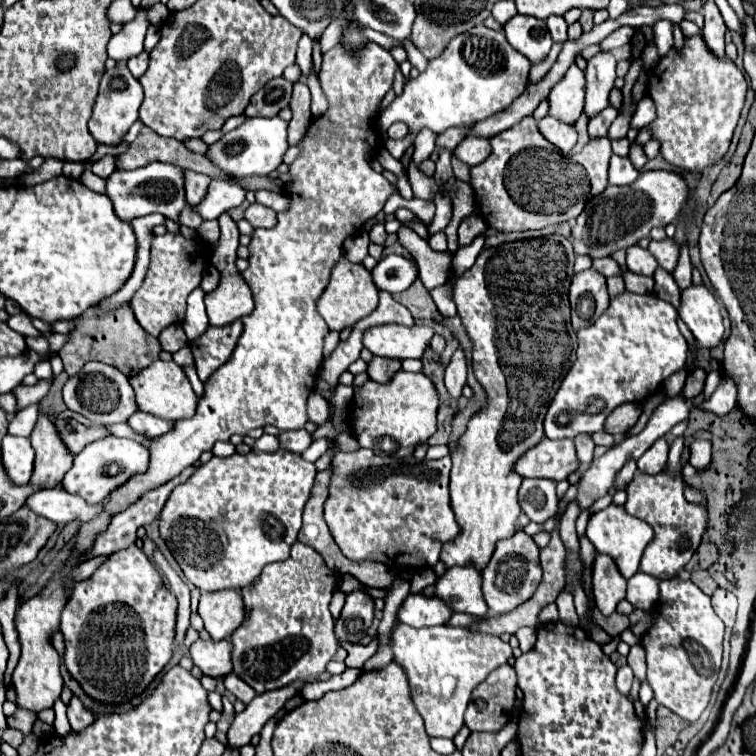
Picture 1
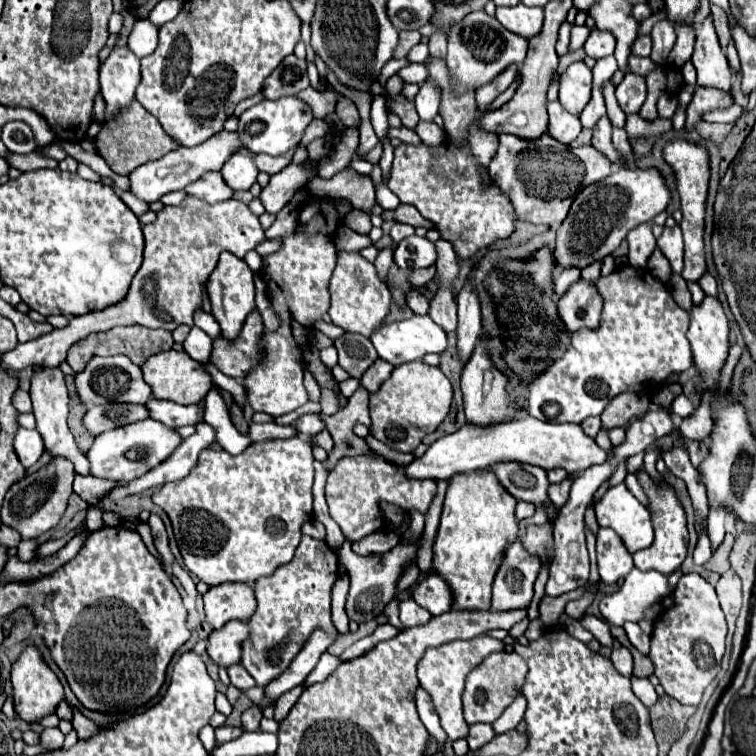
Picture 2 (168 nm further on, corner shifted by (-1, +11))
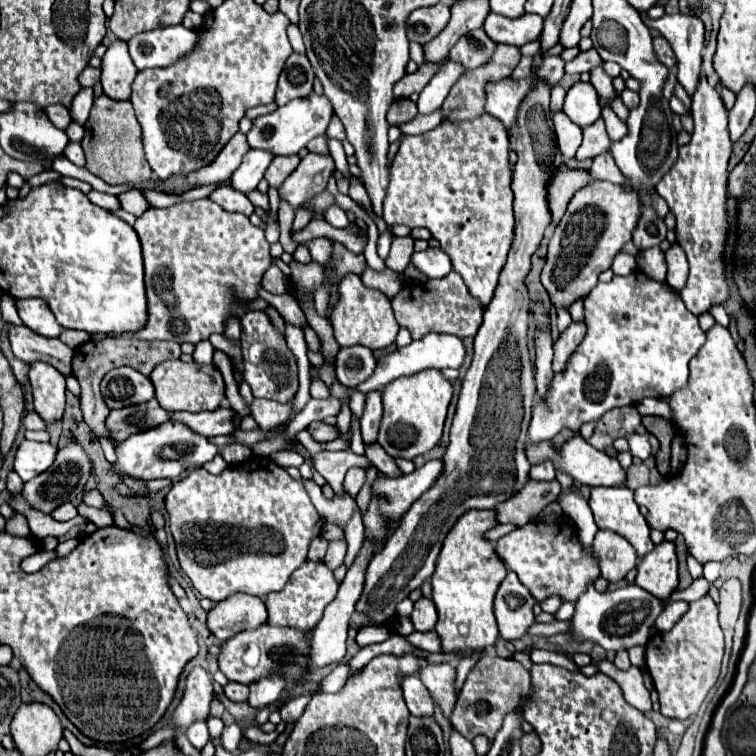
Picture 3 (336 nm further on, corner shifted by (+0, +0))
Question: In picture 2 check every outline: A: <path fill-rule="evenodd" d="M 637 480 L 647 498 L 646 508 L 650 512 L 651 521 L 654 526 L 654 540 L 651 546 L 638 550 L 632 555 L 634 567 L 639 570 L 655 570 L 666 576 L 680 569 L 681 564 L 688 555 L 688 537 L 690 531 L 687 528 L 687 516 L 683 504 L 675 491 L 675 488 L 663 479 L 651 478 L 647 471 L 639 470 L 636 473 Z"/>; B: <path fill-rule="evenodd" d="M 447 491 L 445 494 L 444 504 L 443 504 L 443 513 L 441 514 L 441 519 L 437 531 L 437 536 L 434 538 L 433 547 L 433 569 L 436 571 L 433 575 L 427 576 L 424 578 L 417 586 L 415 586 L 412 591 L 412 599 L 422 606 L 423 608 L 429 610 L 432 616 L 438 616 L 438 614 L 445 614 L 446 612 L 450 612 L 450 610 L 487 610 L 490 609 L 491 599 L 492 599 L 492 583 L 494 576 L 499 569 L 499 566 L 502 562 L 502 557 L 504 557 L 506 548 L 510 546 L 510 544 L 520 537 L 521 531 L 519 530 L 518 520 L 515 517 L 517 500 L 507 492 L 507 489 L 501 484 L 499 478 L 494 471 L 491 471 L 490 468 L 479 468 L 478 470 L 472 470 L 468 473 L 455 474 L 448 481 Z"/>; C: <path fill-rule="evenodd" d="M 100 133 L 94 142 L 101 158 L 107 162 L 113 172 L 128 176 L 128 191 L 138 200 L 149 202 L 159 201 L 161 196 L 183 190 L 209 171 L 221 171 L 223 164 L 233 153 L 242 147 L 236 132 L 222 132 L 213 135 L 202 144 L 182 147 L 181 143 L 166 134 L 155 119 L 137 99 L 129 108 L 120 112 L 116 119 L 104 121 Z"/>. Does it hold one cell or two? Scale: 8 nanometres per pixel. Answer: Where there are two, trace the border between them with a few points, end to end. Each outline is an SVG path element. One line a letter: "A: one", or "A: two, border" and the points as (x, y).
A: one
B: two, border (436, 573), (446, 581), (452, 592), (453, 608)
C: two, border (182, 147), (172, 149), (156, 159), (141, 163), (128, 175)

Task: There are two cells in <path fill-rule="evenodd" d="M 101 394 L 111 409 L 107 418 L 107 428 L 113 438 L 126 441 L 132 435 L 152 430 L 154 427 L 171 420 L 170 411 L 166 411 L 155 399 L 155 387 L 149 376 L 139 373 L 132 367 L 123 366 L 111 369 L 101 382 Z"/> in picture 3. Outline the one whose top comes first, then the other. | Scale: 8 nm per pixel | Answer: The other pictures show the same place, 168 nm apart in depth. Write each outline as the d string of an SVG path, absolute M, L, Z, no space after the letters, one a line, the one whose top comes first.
M132 367L111 369L101 382L101 394L109 409L122 409L155 398L155 387L149 376Z
M152 398L146 403L111 410L107 418L107 428L113 438L123 442L132 435L152 430L169 420L170 411L163 409L157 400Z

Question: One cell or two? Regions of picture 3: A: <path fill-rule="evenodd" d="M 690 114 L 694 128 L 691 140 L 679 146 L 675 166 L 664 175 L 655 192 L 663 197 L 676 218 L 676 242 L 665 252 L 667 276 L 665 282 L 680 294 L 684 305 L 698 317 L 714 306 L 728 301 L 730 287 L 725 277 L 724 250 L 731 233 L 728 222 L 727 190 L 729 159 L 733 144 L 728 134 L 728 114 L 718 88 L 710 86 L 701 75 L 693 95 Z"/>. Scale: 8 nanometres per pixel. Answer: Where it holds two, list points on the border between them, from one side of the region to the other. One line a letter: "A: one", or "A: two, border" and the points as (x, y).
A: two, border (675, 243), (683, 251), (688, 263), (688, 276), (680, 291)

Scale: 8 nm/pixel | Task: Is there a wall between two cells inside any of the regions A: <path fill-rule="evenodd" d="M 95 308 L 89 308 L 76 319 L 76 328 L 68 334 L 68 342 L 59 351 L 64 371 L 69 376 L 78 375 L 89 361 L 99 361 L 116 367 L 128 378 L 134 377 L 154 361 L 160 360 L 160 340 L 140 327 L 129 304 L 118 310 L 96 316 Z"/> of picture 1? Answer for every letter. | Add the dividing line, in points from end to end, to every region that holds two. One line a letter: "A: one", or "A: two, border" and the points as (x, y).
A: one

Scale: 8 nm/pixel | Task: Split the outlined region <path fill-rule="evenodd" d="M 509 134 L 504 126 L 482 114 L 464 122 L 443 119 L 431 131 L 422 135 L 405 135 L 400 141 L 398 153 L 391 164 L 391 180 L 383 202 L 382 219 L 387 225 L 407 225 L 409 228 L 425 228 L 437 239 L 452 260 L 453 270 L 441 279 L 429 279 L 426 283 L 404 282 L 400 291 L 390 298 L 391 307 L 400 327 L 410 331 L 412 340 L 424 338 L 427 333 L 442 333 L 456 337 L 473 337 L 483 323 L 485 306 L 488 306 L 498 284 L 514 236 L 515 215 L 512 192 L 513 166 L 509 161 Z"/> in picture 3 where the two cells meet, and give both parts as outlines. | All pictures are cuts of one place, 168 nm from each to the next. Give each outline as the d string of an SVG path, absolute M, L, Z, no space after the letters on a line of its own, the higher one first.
M482 114L464 122L443 119L437 127L422 135L402 137L391 164L391 180L383 202L382 219L387 225L401 224L411 229L425 228L430 231L432 238L440 243L439 247L450 256L453 271L461 275L471 295L484 306L488 306L494 296L514 236L510 151L509 134L491 115Z
M450 271L441 279L429 279L426 283L404 282L400 291L390 298L391 307L400 327L410 331L412 340L424 338L427 333L442 333L456 337L473 337L483 323L485 306L476 300L464 280L456 271Z

